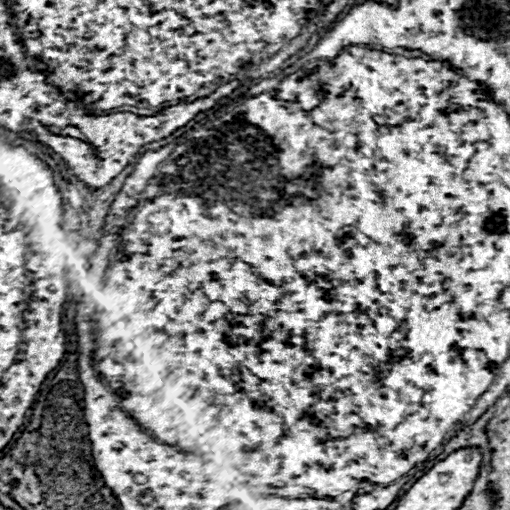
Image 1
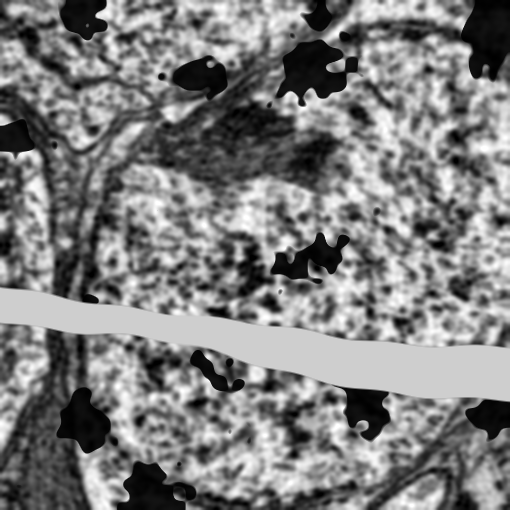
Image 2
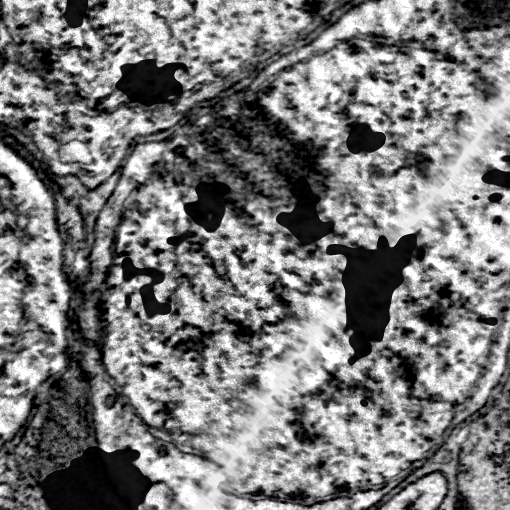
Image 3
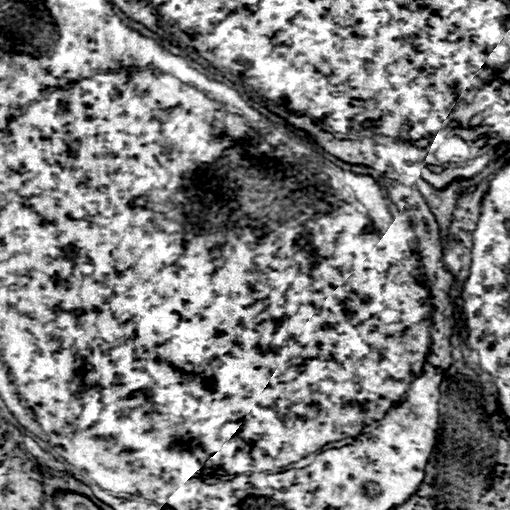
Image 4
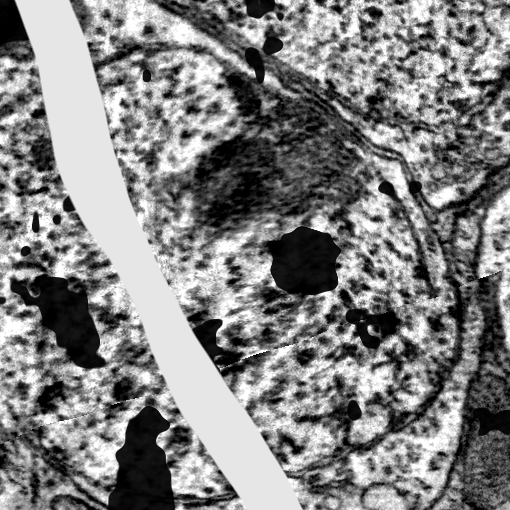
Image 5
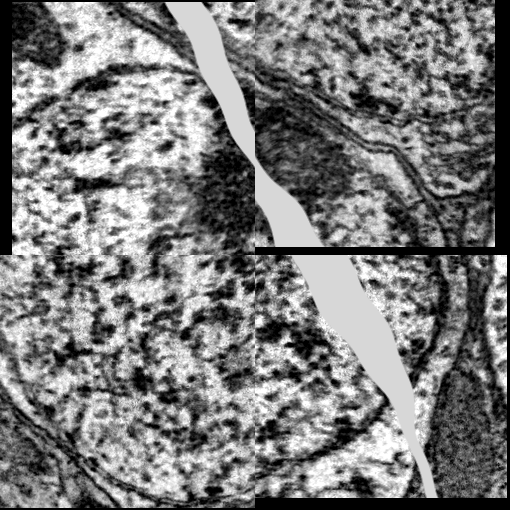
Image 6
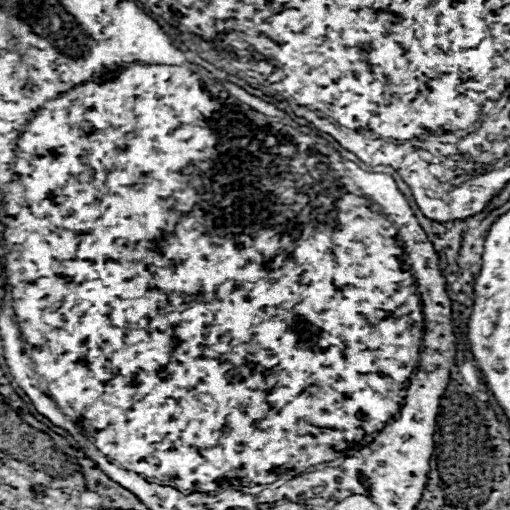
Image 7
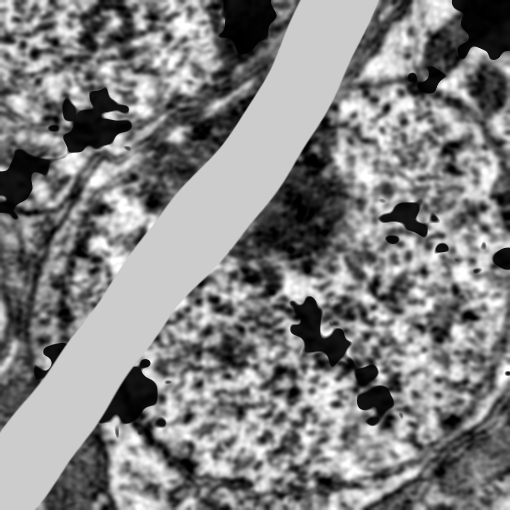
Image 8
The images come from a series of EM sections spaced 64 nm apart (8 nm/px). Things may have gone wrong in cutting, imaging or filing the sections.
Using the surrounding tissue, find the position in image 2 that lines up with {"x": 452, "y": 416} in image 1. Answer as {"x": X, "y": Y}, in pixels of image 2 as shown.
{"x": 433, "y": 426}

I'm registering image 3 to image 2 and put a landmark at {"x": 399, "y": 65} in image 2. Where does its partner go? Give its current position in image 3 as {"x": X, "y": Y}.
{"x": 391, "y": 76}

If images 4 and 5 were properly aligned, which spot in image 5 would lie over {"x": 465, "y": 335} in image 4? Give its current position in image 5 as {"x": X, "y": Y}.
{"x": 493, "y": 335}

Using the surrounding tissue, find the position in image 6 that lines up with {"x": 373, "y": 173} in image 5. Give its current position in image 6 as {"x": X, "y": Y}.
{"x": 361, "y": 164}

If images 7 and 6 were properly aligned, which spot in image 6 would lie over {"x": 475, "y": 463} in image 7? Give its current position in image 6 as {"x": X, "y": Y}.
{"x": 476, "y": 448}

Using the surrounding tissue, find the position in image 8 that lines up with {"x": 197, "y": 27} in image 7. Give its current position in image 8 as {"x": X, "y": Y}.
{"x": 284, "y": 9}

